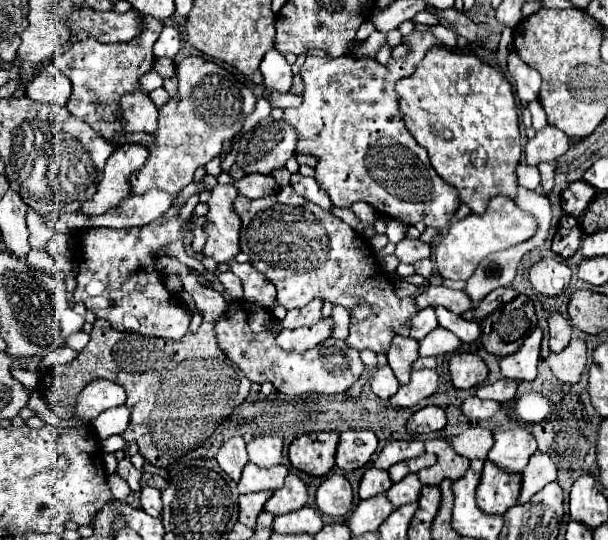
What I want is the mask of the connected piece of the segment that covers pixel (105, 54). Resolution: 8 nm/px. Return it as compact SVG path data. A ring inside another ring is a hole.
M144 16L142 36L130 40L130 44L102 44L98 40L82 40L72 44L70 50L56 58L58 68L72 82L72 96L68 100L68 108L72 116L78 116L86 122L96 136L122 146L122 138L128 136L122 122L120 98L124 94L140 92L140 76L150 72L154 64L153 46L164 28L162 20L152 16Z

